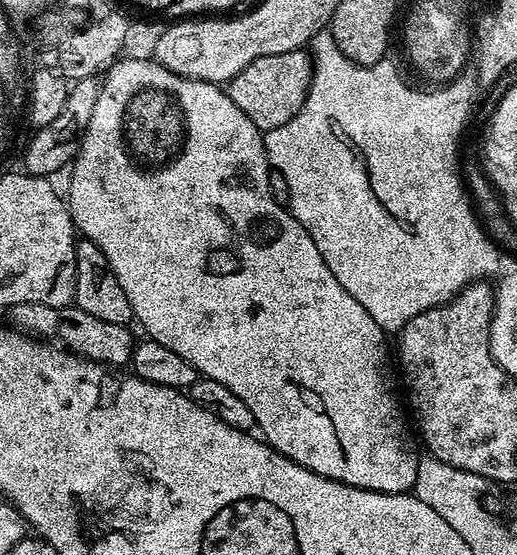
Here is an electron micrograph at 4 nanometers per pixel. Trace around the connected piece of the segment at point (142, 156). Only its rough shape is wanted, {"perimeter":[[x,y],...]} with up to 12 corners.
{"perimeter":[[116,59],[65,199],[319,476],[411,492],[388,337],[220,85]]}

